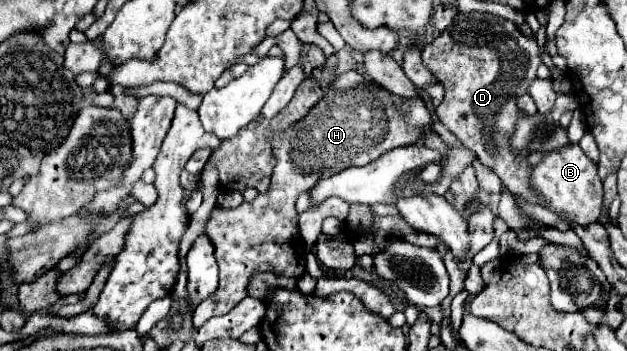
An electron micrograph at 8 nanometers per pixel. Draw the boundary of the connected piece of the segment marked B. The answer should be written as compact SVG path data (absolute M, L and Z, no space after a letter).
M571 144L567 150L557 150L555 154L543 156L543 160L529 174L529 186L547 210L569 224L575 222L587 228L599 220L603 204L603 182L597 176L597 164L583 154L579 144Z

